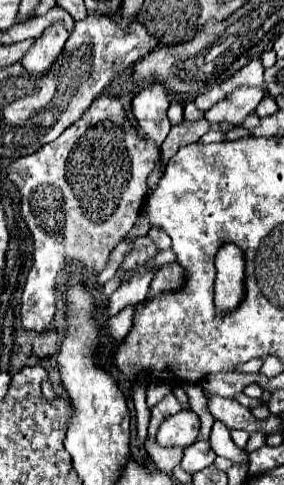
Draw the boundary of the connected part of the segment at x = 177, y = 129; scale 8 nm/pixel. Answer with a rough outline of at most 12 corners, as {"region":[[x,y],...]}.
{"region":[[202,118],[172,126],[162,144],[162,158],[180,146],[198,142],[210,130]]}

